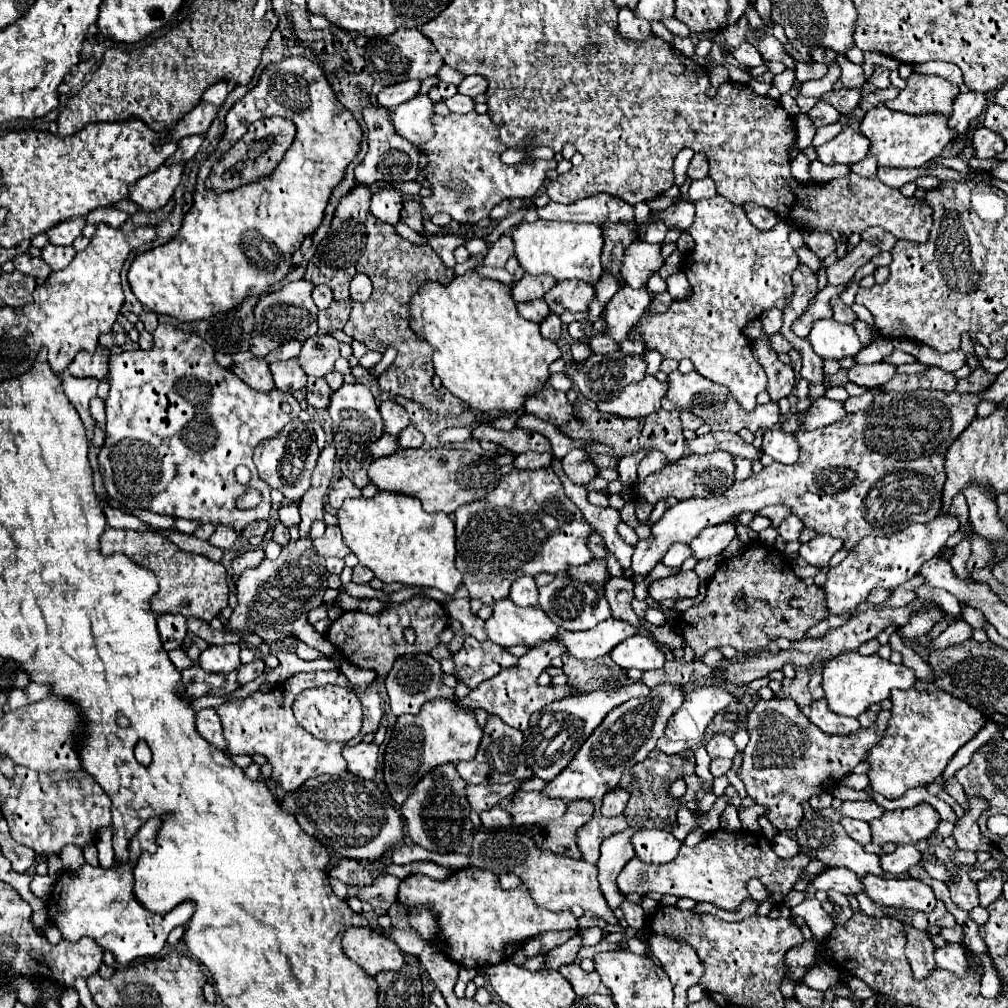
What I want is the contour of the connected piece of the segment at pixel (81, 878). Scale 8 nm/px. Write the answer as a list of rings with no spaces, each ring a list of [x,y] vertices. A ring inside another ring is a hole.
[[[85,864],[75,872],[63,872],[47,902],[49,920],[59,928],[61,938],[71,942],[77,942],[83,936],[93,938],[103,950],[109,950],[121,966],[127,966],[137,958],[159,954],[167,944],[169,932],[189,922],[193,916],[193,904],[183,902],[165,916],[151,914],[133,896],[131,868],[131,864],[123,864],[103,870],[101,866],[93,868]]]

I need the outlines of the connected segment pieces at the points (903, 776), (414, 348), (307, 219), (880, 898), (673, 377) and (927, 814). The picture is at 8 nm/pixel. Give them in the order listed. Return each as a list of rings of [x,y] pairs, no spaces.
[[[893,690],[891,694],[891,720],[883,734],[883,740],[871,748],[867,762],[871,764],[869,782],[871,788],[889,800],[901,798],[909,788],[927,786],[941,778],[945,766],[955,752],[967,744],[983,726],[985,716],[979,714],[967,702],[949,696],[943,690]]]
[[[357,186],[341,200],[333,214],[331,230],[327,238],[319,242],[303,278],[315,286],[329,286],[335,300],[349,300],[349,280],[357,272],[367,274],[373,282],[373,294],[365,304],[353,302],[351,318],[345,324],[343,332],[353,340],[363,342],[367,350],[377,350],[381,354],[387,348],[397,350],[397,358],[393,360],[393,364],[383,372],[381,378],[377,378],[379,390],[423,404],[429,412],[449,416],[467,412],[469,406],[465,406],[459,398],[449,392],[441,396],[441,392],[433,388],[433,350],[429,348],[429,344],[415,338],[415,334],[409,330],[409,300],[413,292],[417,292],[425,280],[449,282],[455,272],[453,268],[447,268],[441,262],[441,258],[431,250],[431,246],[415,246],[403,240],[393,226],[373,218],[373,214],[369,212],[369,200],[371,190],[365,186]]]
[[[295,56],[265,66],[257,86],[245,98],[235,102],[227,112],[225,138],[235,140],[237,136],[243,136],[243,128],[255,122],[259,114],[273,112],[279,112],[281,118],[293,120],[297,126],[297,138],[277,168],[267,178],[259,178],[253,184],[219,194],[207,190],[205,182],[197,182],[193,192],[193,206],[185,214],[175,238],[163,246],[135,256],[131,262],[127,280],[133,294],[145,308],[179,318],[181,322],[205,320],[217,312],[231,310],[247,296],[261,296],[271,284],[275,284],[275,278],[283,278],[291,268],[291,254],[307,236],[319,228],[333,188],[343,180],[347,166],[359,152],[363,132],[353,114],[349,114],[349,110],[337,102],[321,66],[309,62],[307,58]]]
[[[867,874],[861,878],[867,896],[879,906],[891,908],[913,908],[921,912],[931,912],[937,904],[933,890],[915,878],[881,878]]]
[[[679,370],[671,372],[667,378],[669,390],[667,390],[667,398],[679,408],[679,410],[689,410],[697,416],[701,416],[713,432],[733,432],[737,434],[741,428],[747,428],[749,432],[757,432],[757,430],[769,430],[779,422],[779,406],[777,402],[769,402],[765,406],[755,406],[753,412],[745,412],[741,410],[741,406],[737,404],[737,400],[729,394],[727,388],[703,378],[697,372],[691,374],[681,374]]]
[[[921,802],[913,808],[885,812],[883,816],[873,818],[873,822],[869,824],[875,844],[881,846],[893,842],[897,846],[903,846],[929,838],[939,824],[939,814],[931,804]]]

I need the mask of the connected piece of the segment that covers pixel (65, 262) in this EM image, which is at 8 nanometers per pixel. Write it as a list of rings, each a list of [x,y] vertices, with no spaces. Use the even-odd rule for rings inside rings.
[[[45,244],[45,248],[41,250],[41,258],[51,266],[51,270],[67,268],[71,264],[73,256],[75,256],[73,246],[53,246],[53,244]]]

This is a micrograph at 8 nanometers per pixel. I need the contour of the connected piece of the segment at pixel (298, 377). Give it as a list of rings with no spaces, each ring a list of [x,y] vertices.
[[[291,358],[287,362],[273,362],[269,368],[271,368],[273,382],[275,382],[277,390],[289,392],[289,394],[305,390],[307,376],[305,376],[305,372],[301,370],[301,366],[297,364],[295,358]]]

